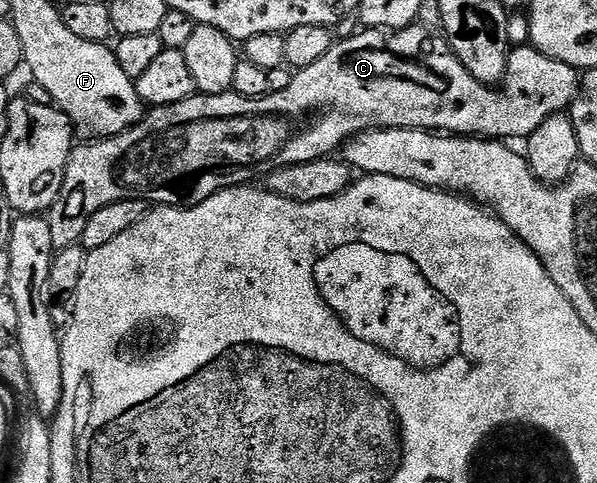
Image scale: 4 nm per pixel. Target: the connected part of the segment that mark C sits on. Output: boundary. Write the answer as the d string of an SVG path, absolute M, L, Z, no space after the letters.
M416 22L410 24L408 28L400 28L398 30L367 28L362 31L357 33L356 36L349 37L348 40L341 41L340 44L339 41L332 43L331 49L321 58L317 58L317 62L313 62L313 66L298 69L292 75L289 86L285 86L285 90L271 92L266 96L259 96L255 100L238 96L233 90L222 92L216 96L196 94L190 96L188 100L182 100L176 104L151 108L142 120L139 120L133 127L127 129L126 132L106 138L95 138L90 142L83 142L87 144L81 145L82 143L80 143L78 146L72 147L71 157L65 170L63 185L47 216L49 230L53 233L53 247L56 250L76 247L82 241L85 234L85 226L89 222L89 218L93 218L93 214L97 214L97 210L101 210L101 206L109 206L113 202L121 202L122 200L144 199L155 206L192 208L226 188L238 188L250 185L254 181L251 180L254 176L265 178L270 172L278 168L334 157L347 141L352 140L357 134L368 132L374 128L425 128L434 130L440 134L462 134L467 138L494 138L500 142L515 142L511 140L523 142L526 141L528 136L533 134L533 130L537 130L537 126L541 126L541 122L553 118L558 112L567 112L571 107L571 103L575 100L575 96L579 93L580 69L569 66L557 58L549 58L549 54L545 54L540 48L534 46L512 47L507 54L507 72L503 76L502 84L492 86L477 82L477 78L473 78L473 74L469 74L469 70L465 70L465 66L461 66L459 59L451 53L451 48L447 45L446 39L439 34L434 36L431 33L434 31L422 23Z

